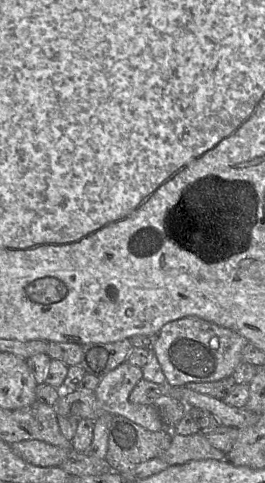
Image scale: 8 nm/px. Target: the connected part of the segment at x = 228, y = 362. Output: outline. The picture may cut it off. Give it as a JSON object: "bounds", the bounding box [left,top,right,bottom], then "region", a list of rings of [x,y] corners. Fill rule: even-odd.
{"bounds":[153,316,249,388],"region":[[[196,316],[166,323],[157,334],[153,348],[172,388],[192,382],[214,382],[230,377],[242,362],[242,350],[249,343],[239,333]]]}

